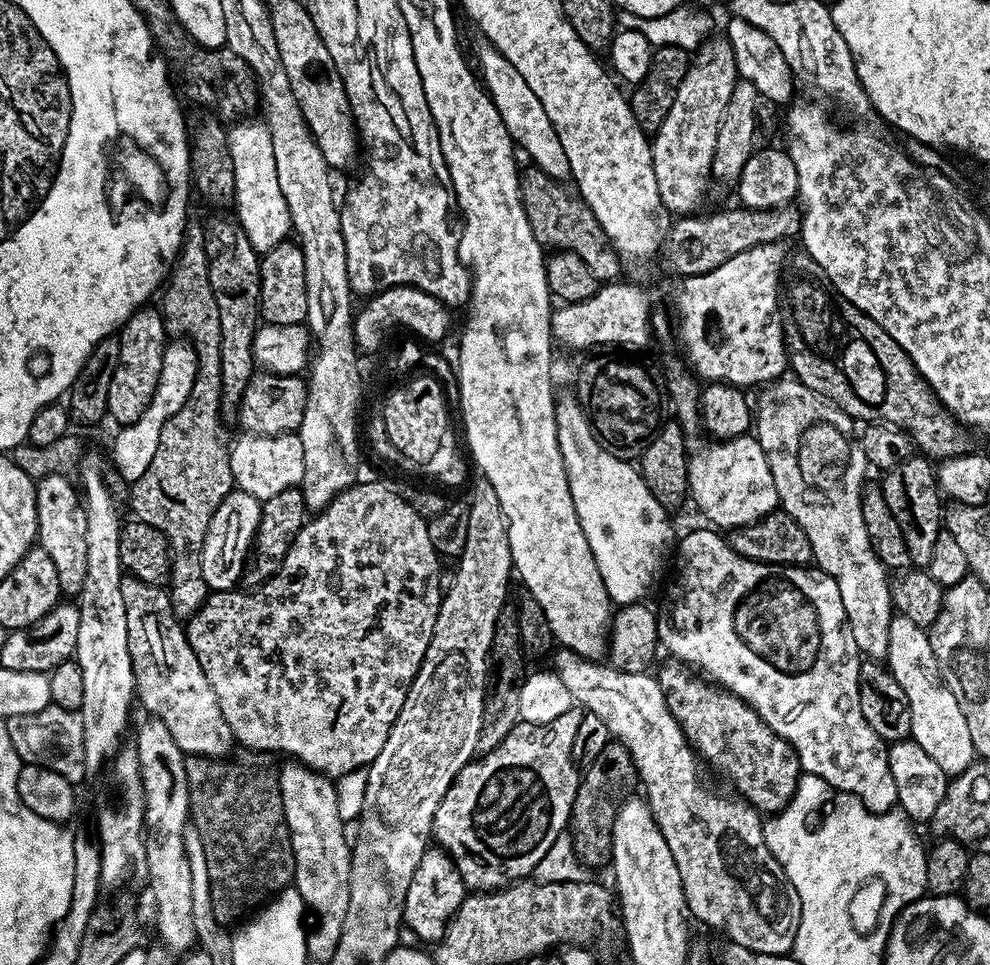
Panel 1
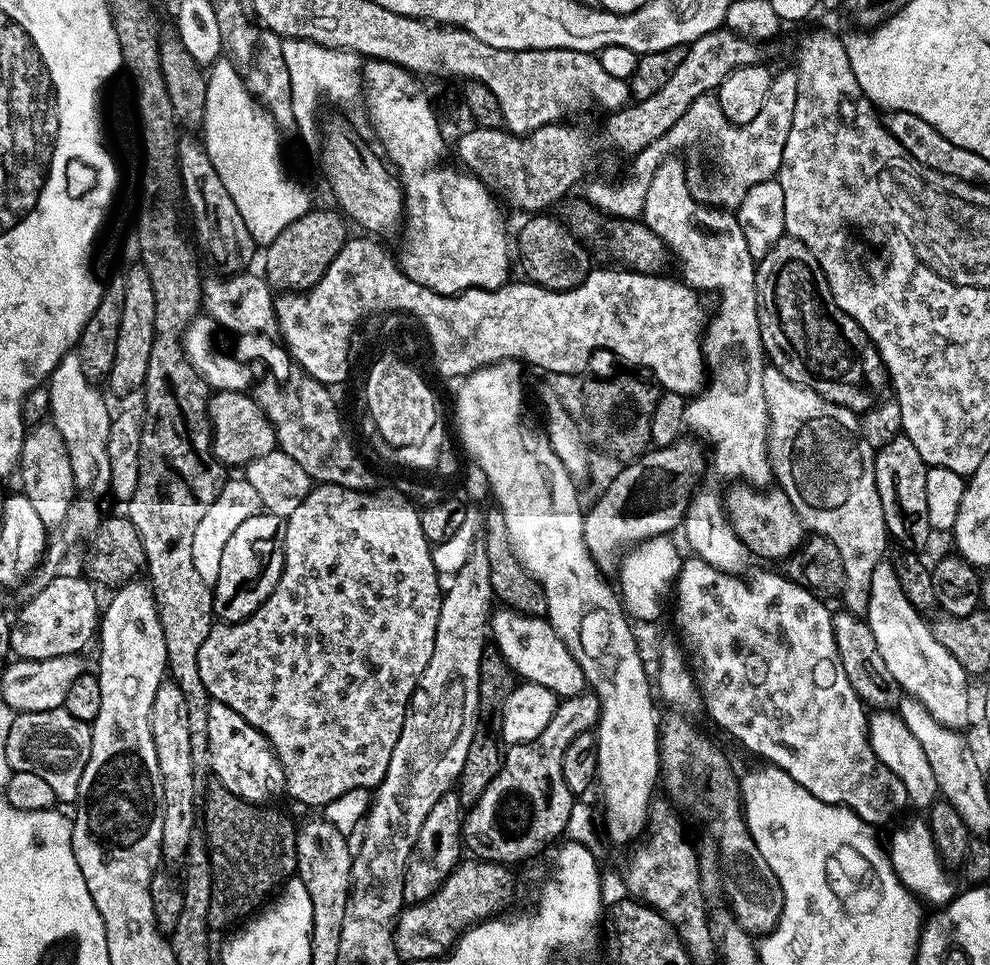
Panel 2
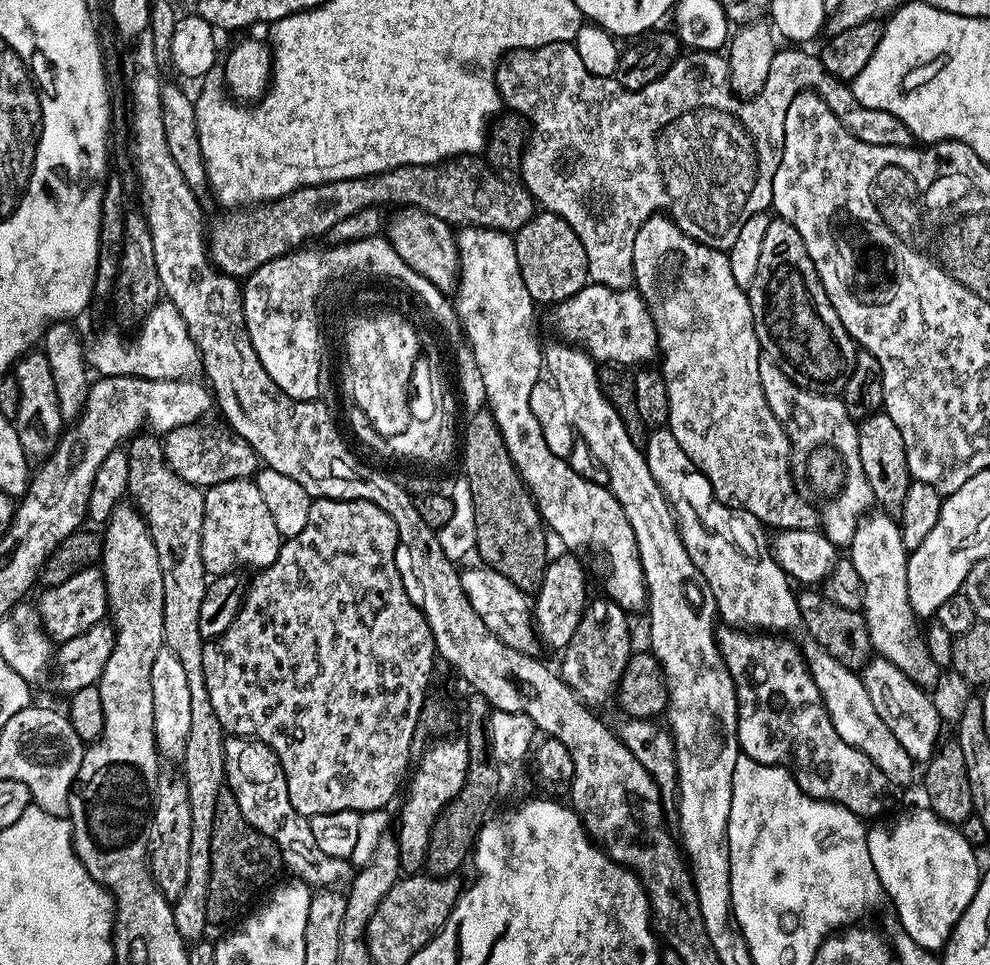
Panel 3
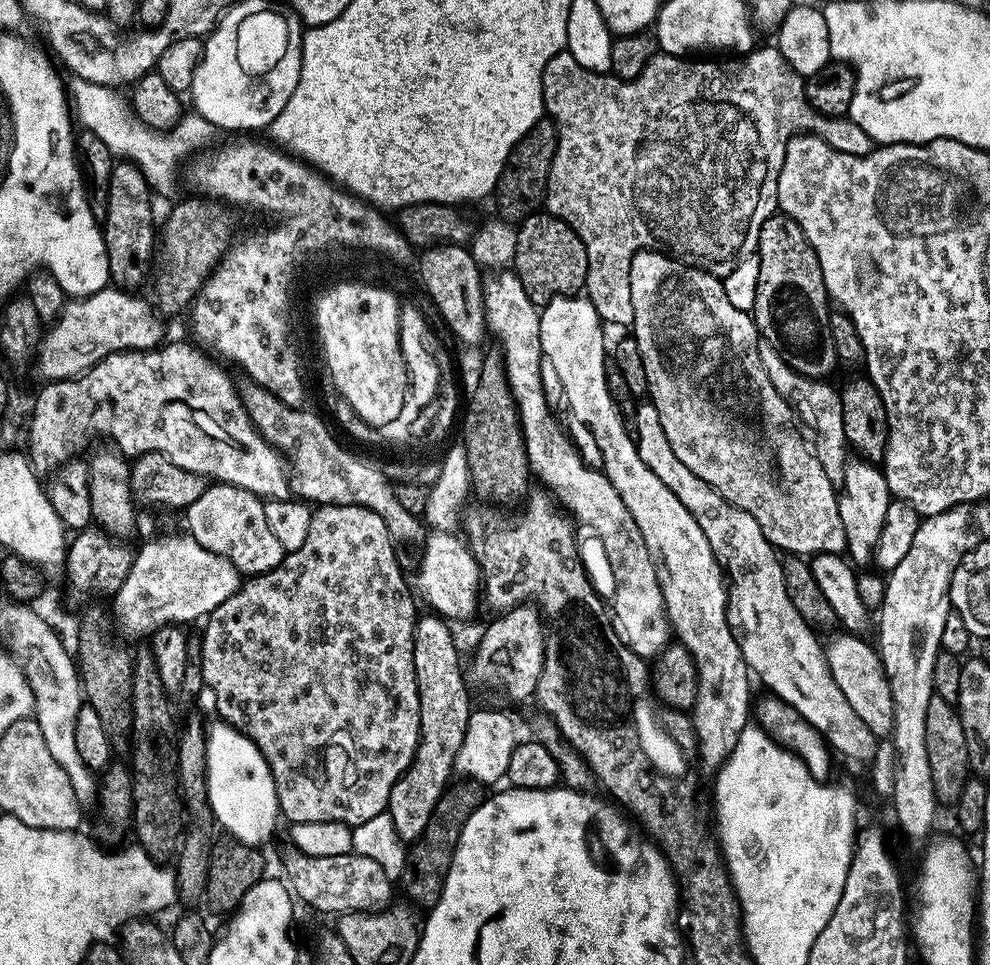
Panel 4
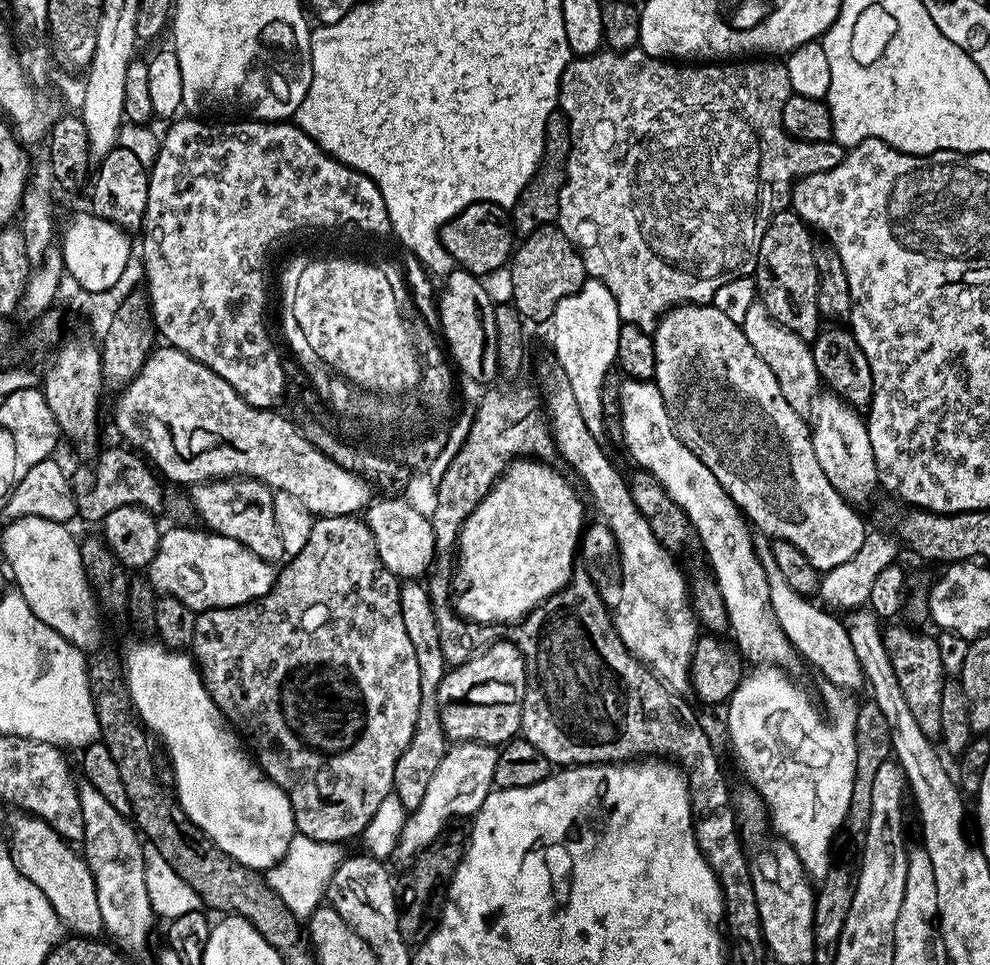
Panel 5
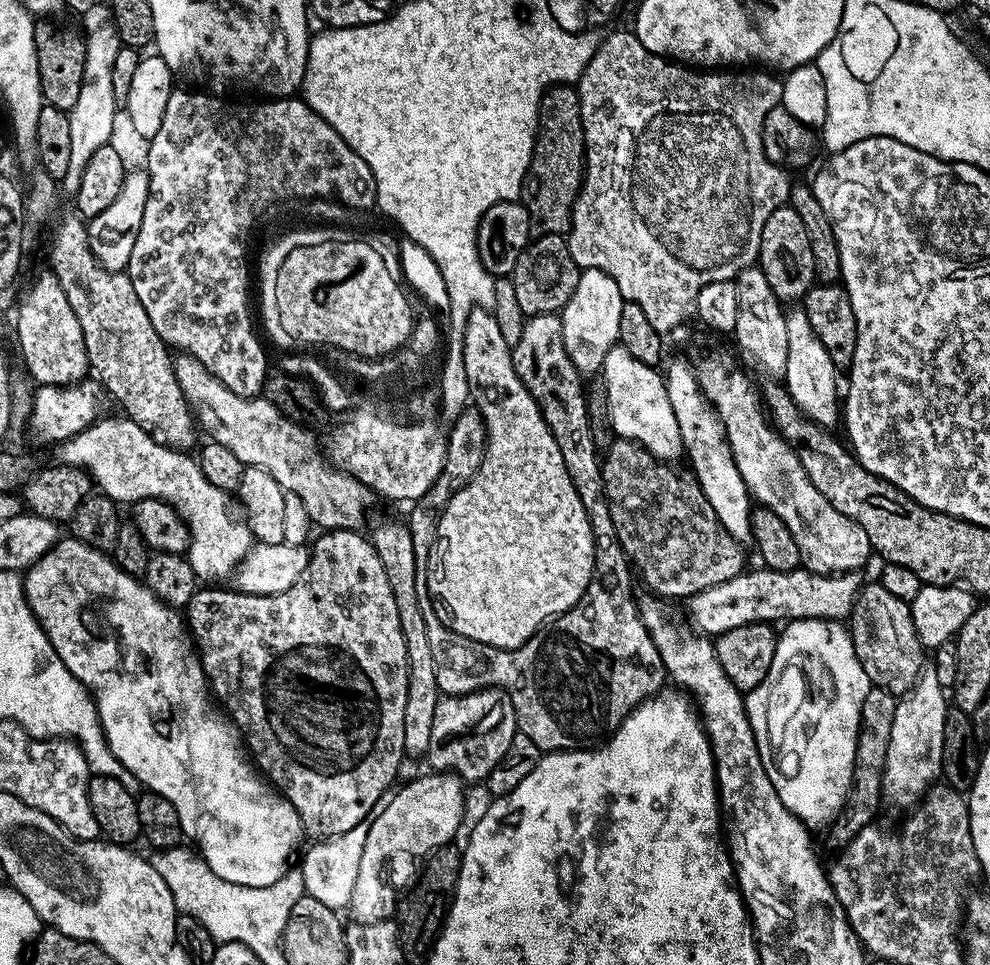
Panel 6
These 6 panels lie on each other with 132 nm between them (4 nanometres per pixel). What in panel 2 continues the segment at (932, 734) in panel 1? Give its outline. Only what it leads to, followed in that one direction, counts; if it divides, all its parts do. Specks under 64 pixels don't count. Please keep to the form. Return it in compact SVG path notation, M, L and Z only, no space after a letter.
M881 562L874 570L870 578L870 598L868 599L868 610L866 619L870 630L874 634L874 642L878 642L878 650L882 654L886 667L890 669L890 674L894 674L894 682L898 682L901 693L905 697L917 700L934 716L942 726L963 729L964 723L968 720L968 680L969 673L964 671L964 667L934 638L929 621L902 594L902 586L898 583L898 574L894 574L891 563Z

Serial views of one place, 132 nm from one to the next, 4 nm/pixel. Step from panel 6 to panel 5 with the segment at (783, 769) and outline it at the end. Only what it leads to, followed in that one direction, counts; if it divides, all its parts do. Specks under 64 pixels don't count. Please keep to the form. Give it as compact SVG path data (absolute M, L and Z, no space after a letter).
M756 666L751 670L726 702L728 740L737 766L748 779L745 781L764 799L771 831L796 851L809 877L820 882L832 864L832 846L836 833L844 825L850 794L854 791L854 712L851 707L840 708L833 720L823 720L811 698L784 673L787 671L783 667Z

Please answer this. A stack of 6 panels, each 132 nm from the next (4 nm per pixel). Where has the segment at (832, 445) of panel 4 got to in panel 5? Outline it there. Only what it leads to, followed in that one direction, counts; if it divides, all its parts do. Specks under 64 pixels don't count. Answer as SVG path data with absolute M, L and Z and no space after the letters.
M759 302L750 306L742 327L750 346L758 350L758 358L762 358L762 362L766 362L770 370L774 370L774 378L778 378L778 386L782 386L782 398L786 398L786 402L790 402L794 410L803 413L811 405L822 384L818 370L814 366L809 341L798 338L798 334L783 328L768 313L766 306Z

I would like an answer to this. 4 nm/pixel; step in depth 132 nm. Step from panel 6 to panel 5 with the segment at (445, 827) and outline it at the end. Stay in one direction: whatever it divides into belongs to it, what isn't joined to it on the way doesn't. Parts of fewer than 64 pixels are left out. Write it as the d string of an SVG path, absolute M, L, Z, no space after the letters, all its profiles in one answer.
M477 740L456 742L449 747L442 762L438 762L438 770L434 770L434 778L430 778L430 786L426 786L426 795L422 802L407 813L407 820L396 847L395 861L411 863L420 849L429 848L441 836L455 816L475 817L484 799L493 791L496 754L497 749L493 745L480 744Z

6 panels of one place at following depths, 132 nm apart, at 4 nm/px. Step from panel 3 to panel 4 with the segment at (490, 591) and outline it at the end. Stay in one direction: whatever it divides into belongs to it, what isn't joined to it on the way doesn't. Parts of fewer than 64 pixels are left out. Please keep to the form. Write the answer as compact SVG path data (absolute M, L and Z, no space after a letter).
M433 531L422 547L424 553L420 556L415 587L418 592L420 587L425 602L432 607L429 609L452 622L474 615L476 599L478 602L482 596L481 574L467 543L451 531Z

